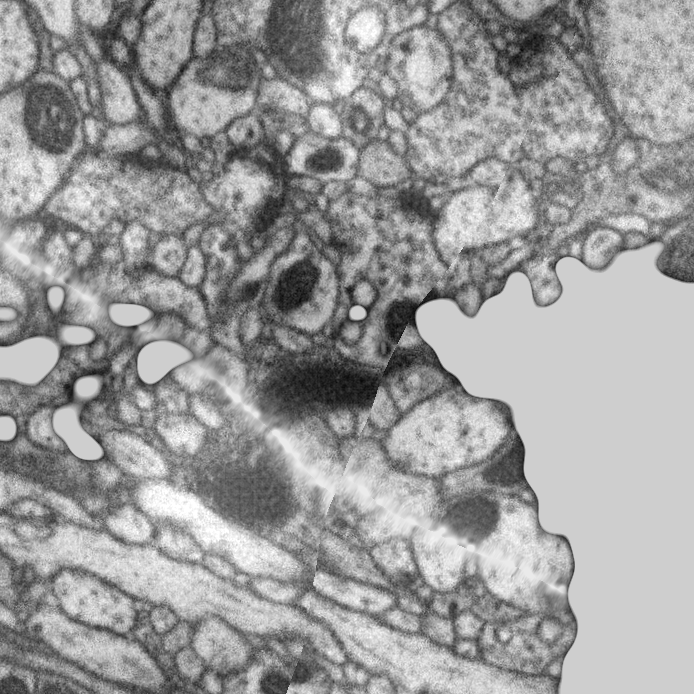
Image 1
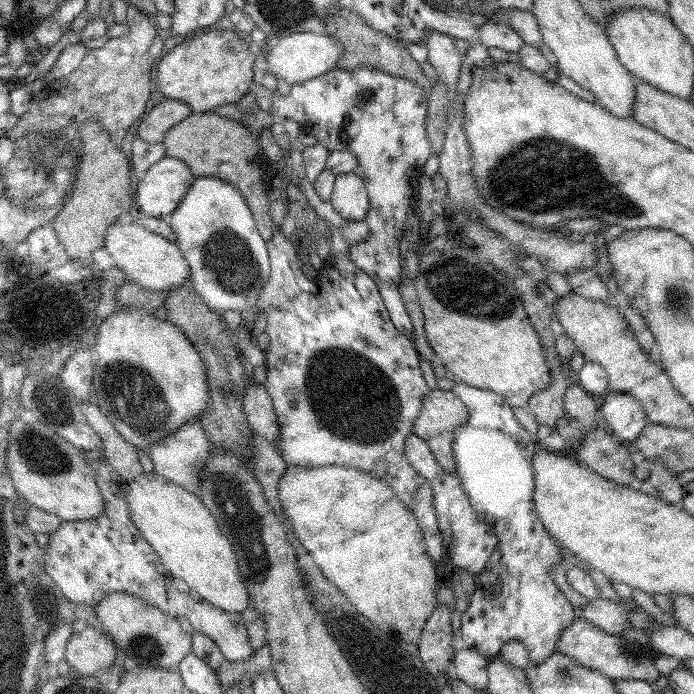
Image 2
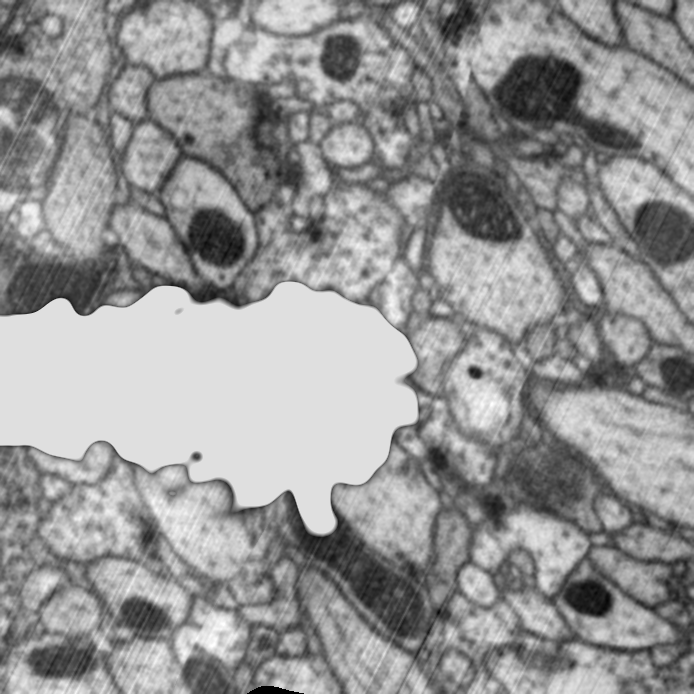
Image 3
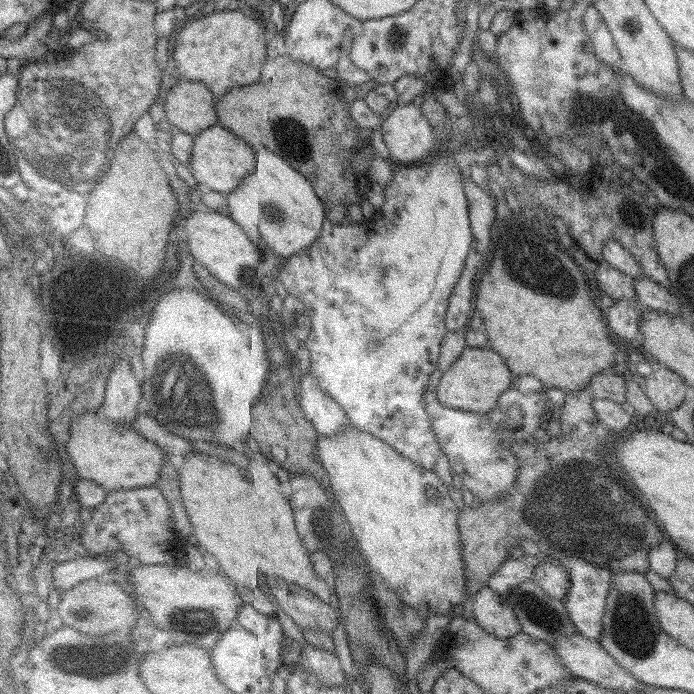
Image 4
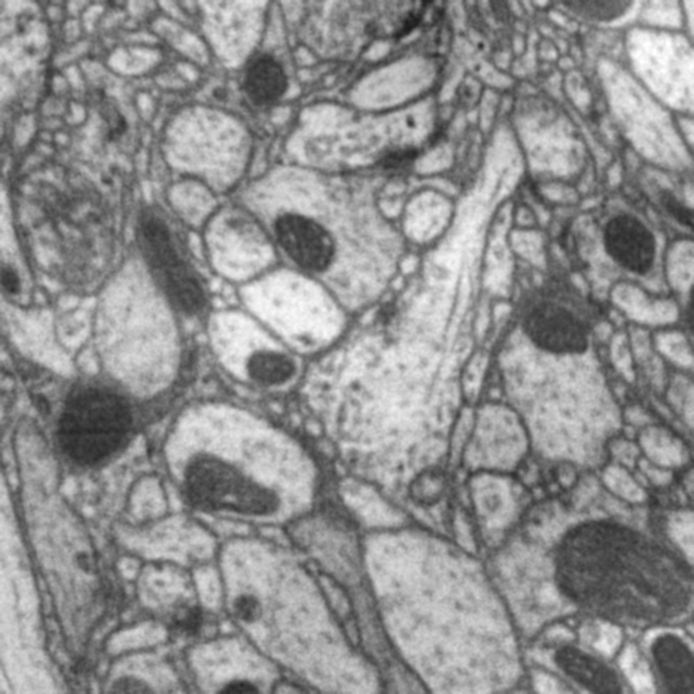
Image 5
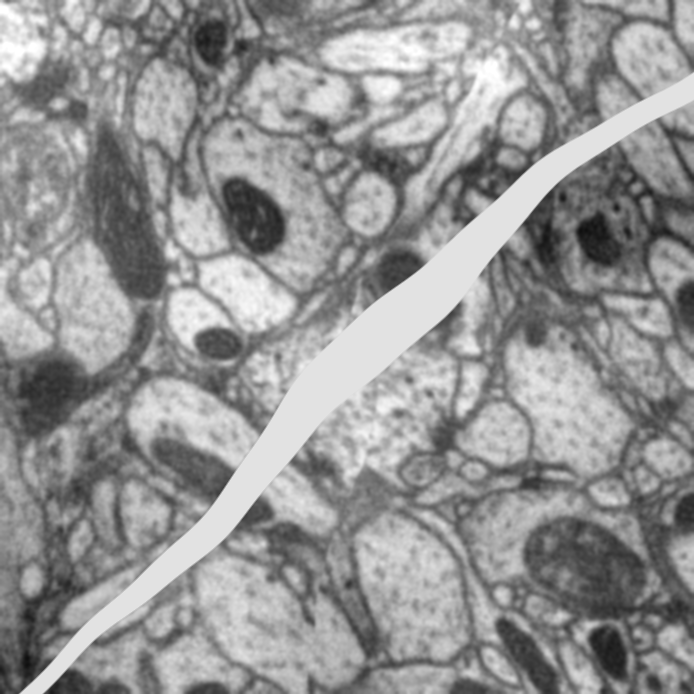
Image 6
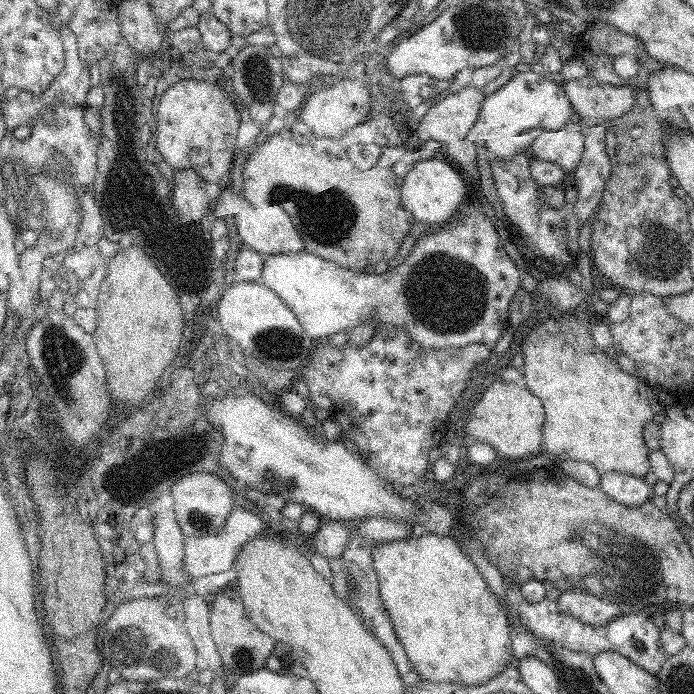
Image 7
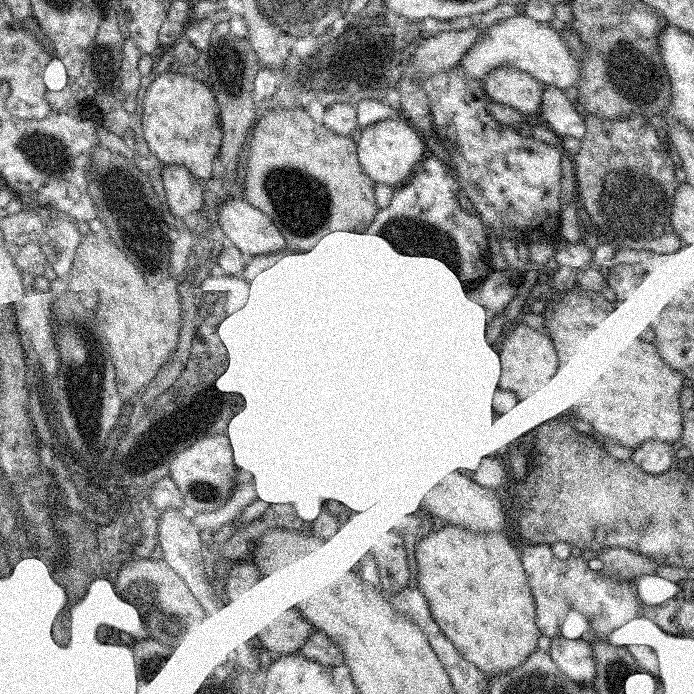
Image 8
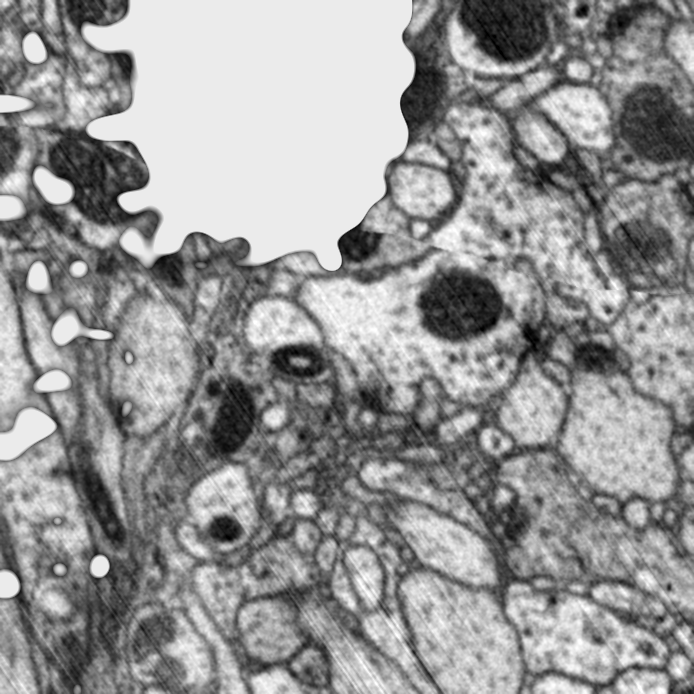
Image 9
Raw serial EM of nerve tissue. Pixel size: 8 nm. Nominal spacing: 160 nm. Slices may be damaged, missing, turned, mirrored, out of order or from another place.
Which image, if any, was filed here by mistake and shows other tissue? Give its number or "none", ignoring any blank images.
1

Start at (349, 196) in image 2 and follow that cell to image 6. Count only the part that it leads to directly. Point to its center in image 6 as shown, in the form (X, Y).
(367, 209)

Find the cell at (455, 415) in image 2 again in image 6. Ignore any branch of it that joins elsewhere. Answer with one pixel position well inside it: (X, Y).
(499, 435)

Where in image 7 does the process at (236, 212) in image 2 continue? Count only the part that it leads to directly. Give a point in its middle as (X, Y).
(454, 288)

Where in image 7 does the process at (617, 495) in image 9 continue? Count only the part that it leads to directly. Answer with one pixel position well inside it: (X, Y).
(593, 412)

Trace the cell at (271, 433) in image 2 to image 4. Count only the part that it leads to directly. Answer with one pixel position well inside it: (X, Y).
(326, 415)

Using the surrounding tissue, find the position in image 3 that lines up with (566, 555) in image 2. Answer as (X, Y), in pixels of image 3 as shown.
(566, 474)

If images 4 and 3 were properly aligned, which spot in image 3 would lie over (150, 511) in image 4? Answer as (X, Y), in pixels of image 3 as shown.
(127, 506)

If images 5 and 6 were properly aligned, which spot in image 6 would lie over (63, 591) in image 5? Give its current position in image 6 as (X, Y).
(0, 567)

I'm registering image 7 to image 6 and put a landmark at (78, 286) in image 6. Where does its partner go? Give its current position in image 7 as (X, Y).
(116, 278)

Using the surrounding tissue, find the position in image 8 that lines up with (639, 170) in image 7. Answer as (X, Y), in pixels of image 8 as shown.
(603, 120)

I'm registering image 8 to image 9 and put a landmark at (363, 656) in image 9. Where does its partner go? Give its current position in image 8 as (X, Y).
(389, 631)

